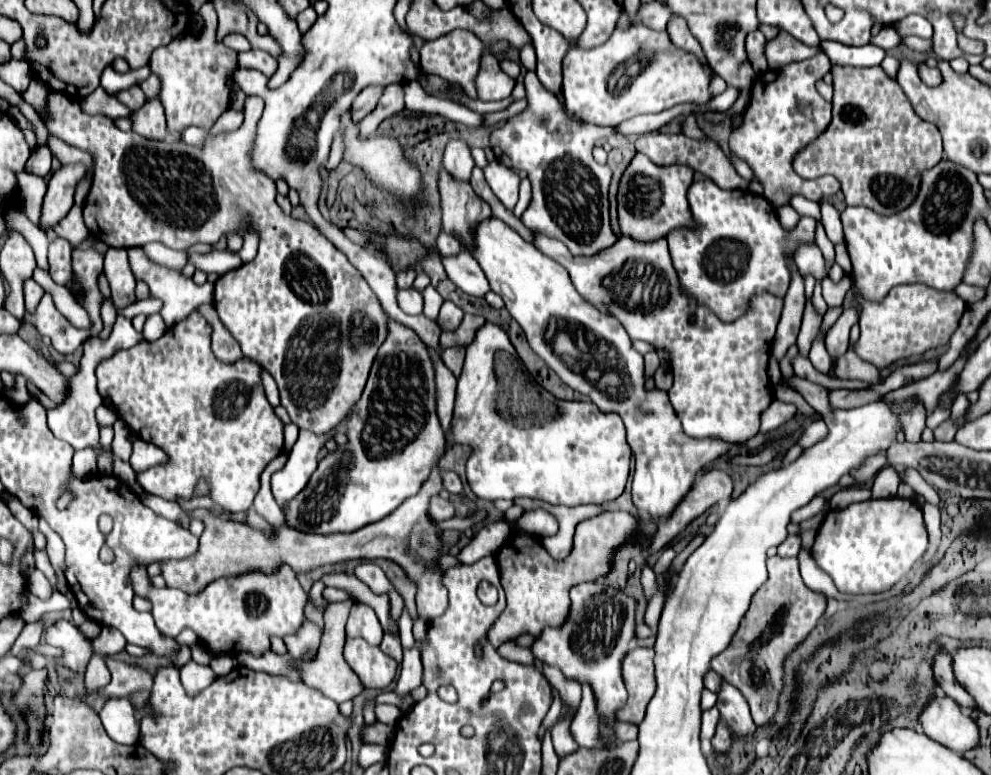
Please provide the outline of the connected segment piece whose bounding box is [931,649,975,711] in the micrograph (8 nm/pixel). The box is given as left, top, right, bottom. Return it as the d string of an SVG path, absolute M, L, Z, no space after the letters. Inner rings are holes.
M939 649L939 653L935 655L931 667L933 667L933 677L935 677L937 685L945 691L945 695L949 695L953 701L957 701L959 707L965 709L965 711L975 709L975 703L973 703L973 699L969 697L969 693L967 693L961 685L957 685L957 681L953 679L951 655L949 655L945 649Z

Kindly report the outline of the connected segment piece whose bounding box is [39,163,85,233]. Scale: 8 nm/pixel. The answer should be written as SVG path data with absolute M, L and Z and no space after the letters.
M81 163L59 167L53 173L41 205L41 221L39 221L41 231L45 233L53 231L53 227L69 213L69 209L73 207L73 191L81 175L85 175L85 167L81 167Z

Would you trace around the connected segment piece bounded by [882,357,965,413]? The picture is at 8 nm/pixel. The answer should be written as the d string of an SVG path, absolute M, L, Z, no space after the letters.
M959 357L959 359L951 365L951 369L947 369L947 371L943 371L943 373L941 373L941 371L935 371L933 375L921 379L919 383L913 383L887 393L882 400L897 401L917 395L917 397L923 399L924 405L929 407L929 413L933 413L939 395L941 395L945 389L949 389L951 381L961 373L963 365L965 365L965 357Z

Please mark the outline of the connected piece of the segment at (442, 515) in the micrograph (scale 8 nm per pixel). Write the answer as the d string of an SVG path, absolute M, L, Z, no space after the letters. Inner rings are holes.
M437 495L431 497L431 501L429 501L429 517L431 517L431 521L445 521L445 519L451 519L453 515L455 515L455 509L447 499L441 499Z

